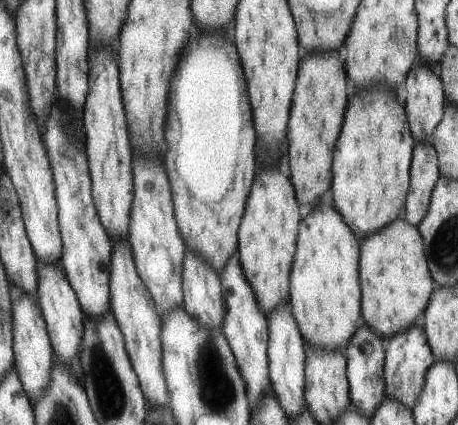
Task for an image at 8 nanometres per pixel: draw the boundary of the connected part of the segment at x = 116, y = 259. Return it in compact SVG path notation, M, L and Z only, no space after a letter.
M124 236L108 237L111 243L109 254L109 271L107 276L109 311L116 321L128 355L132 370L139 382L147 408L167 405L167 390L163 383L159 349L159 315L154 301L136 272L130 243Z

